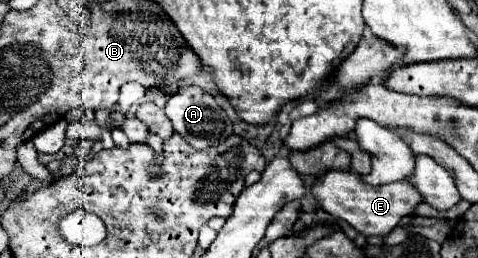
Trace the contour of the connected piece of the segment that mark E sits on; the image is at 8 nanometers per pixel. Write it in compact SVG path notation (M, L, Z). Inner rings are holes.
M337 170L319 176L315 186L311 186L311 194L323 206L325 212L345 220L349 226L353 226L357 232L365 236L387 236L403 216L411 216L417 204L423 202L423 196L411 186L409 180L391 182L385 186L369 186L361 182L359 176Z

